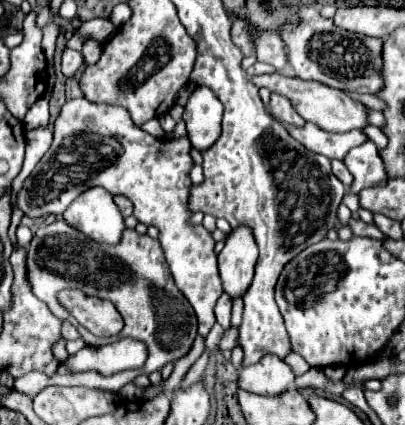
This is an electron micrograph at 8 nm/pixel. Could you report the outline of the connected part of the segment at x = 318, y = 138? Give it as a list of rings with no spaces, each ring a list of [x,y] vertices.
[[[306,123],[304,127],[292,127],[292,125],[284,125],[288,127],[288,133],[300,141],[304,147],[308,147],[310,151],[316,151],[320,155],[326,155],[328,159],[344,159],[344,155],[358,147],[360,143],[366,141],[366,135],[362,131],[348,131],[348,133],[328,133],[320,127],[316,127],[314,123]]]

